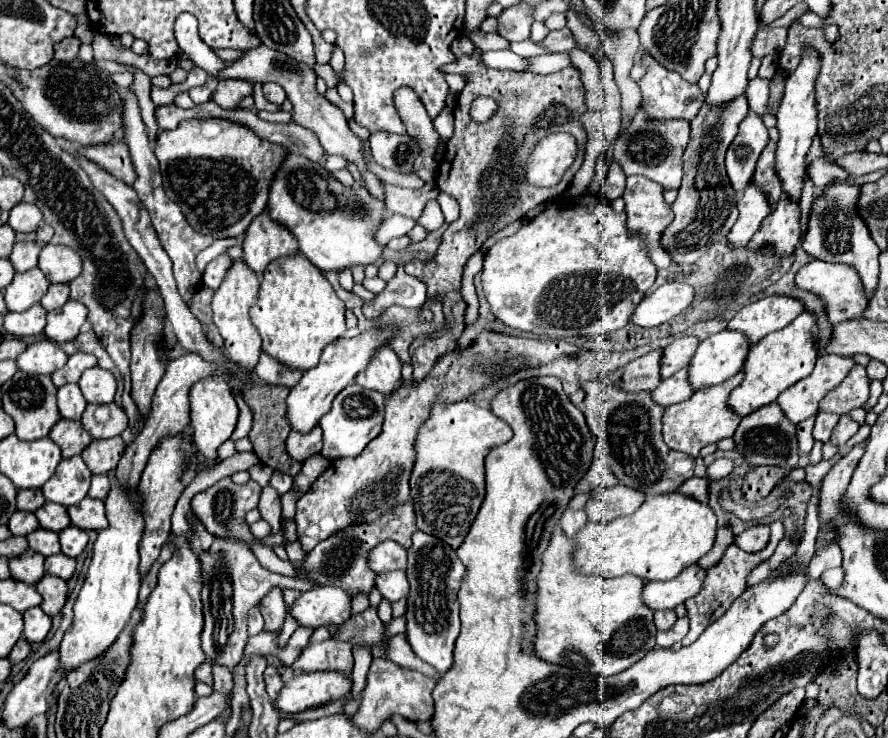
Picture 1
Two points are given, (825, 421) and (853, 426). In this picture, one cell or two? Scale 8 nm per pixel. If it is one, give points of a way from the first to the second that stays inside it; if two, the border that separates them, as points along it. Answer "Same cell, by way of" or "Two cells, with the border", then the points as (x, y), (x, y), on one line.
Two cells, with the border (829, 443), (833, 429), (837, 425), (841, 415)

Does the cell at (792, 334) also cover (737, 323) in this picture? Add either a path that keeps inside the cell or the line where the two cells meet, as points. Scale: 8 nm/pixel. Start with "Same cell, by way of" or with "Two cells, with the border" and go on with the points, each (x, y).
Two cells, with the border (749, 347), (755, 346), (768, 334), (782, 330), (782, 328), (791, 324), (804, 311)

